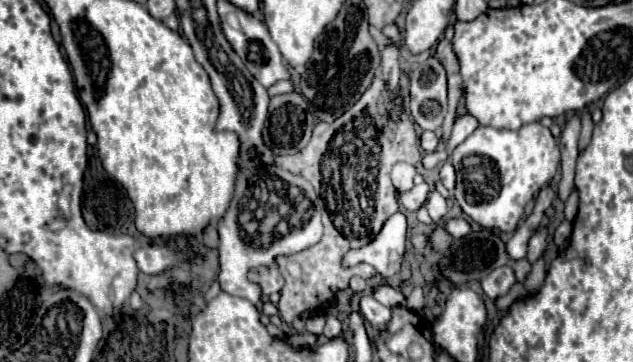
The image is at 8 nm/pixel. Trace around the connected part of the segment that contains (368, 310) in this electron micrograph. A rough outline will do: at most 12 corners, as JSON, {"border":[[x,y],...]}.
{"border":[[368,294],[360,298],[360,312],[376,332],[388,324],[390,308]]}

